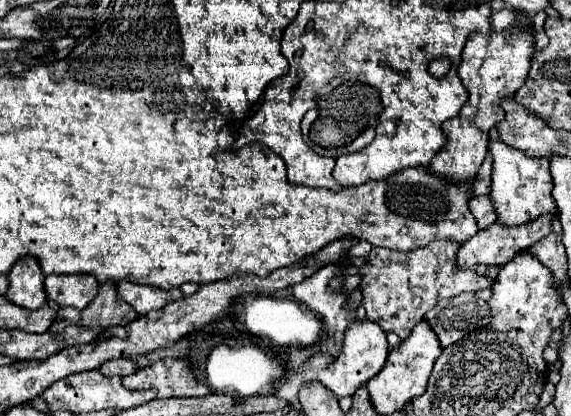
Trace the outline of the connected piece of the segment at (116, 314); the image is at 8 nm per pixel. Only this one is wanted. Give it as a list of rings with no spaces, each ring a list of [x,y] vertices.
[[[109,280],[99,286],[97,298],[81,312],[79,326],[99,326],[103,330],[111,326],[125,326],[133,320],[133,308],[117,298],[117,282]]]

